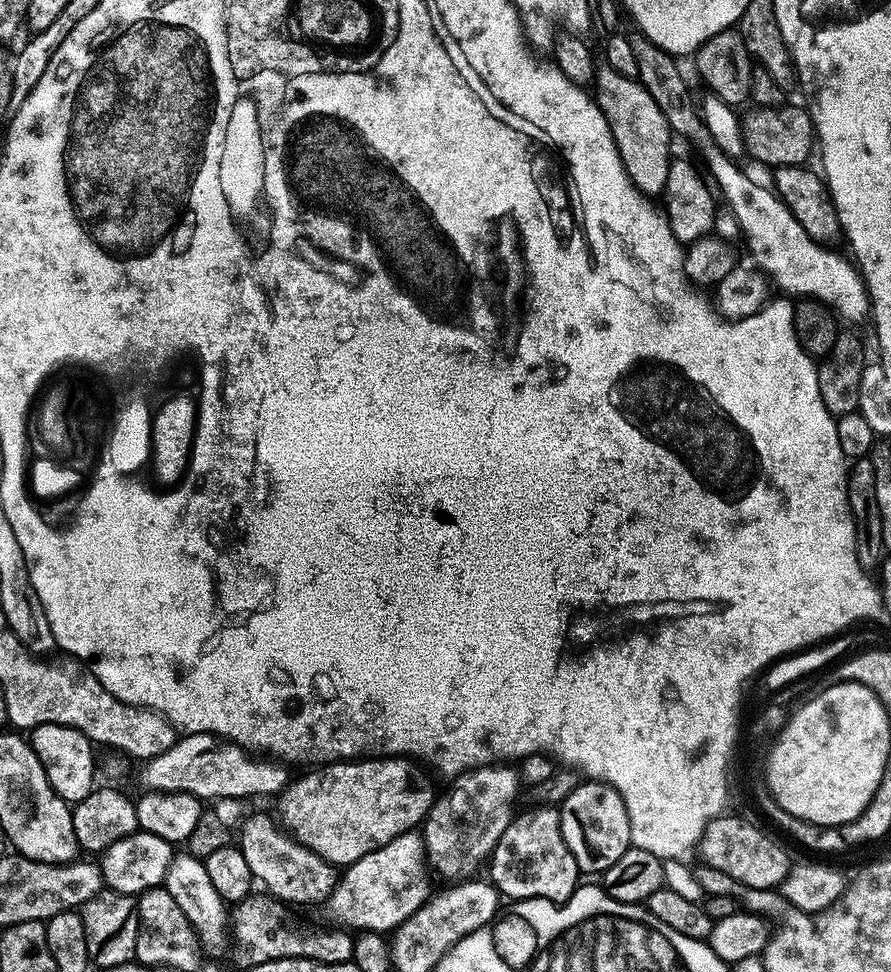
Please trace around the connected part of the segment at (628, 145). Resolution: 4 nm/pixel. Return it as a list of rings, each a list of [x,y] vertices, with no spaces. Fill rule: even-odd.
[[[607,66],[597,67],[595,88],[595,102],[610,126],[610,134],[618,146],[622,166],[626,166],[626,174],[630,174],[634,186],[638,186],[638,190],[645,196],[659,197],[666,186],[666,174],[674,159],[674,135],[658,102],[650,98],[650,90],[642,87],[639,79],[626,78],[618,74],[618,70]]]

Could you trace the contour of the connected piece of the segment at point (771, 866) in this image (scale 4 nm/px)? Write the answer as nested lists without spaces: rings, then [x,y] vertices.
[[[721,814],[709,820],[704,827],[698,843],[698,852],[707,867],[722,870],[738,882],[751,888],[775,889],[784,880],[790,867],[790,859],[784,848],[776,840],[771,840],[760,828],[755,828],[748,820],[740,816]]]

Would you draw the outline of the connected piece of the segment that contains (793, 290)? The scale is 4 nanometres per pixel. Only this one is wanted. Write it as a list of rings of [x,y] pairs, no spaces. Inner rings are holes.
[[[712,148],[712,156],[707,156],[703,163],[709,160],[712,164],[706,168],[707,175],[717,179],[719,195],[724,196],[723,201],[732,208],[743,239],[748,239],[748,248],[756,259],[755,267],[767,274],[775,287],[777,284],[784,291],[781,293],[792,298],[821,300],[841,321],[860,320],[863,316],[865,319],[869,315],[870,301],[864,277],[851,263],[848,265],[838,253],[832,252],[836,250],[829,250],[812,240],[775,191],[755,184],[746,173],[740,172],[736,165],[739,163],[721,148]]]

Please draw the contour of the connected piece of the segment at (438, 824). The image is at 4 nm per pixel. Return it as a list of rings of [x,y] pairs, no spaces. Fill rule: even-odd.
[[[489,766],[487,768],[473,768],[471,772],[464,772],[451,781],[448,792],[435,797],[432,808],[424,817],[422,835],[424,849],[431,867],[436,868],[446,876],[452,878],[467,877],[482,860],[487,861],[492,855],[498,838],[510,826],[514,809],[512,806],[516,798],[516,791],[522,788],[517,769],[512,766]]]

